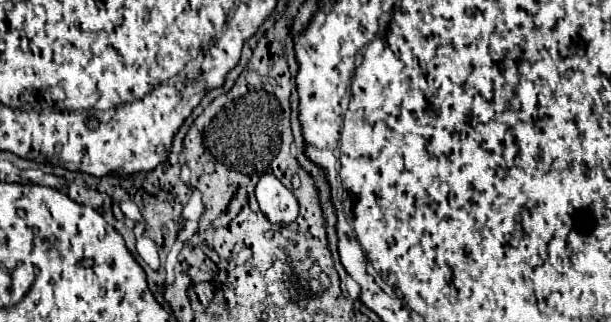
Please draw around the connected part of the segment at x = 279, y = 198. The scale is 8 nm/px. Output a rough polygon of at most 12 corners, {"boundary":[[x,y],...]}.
{"boundary":[[273,174],[259,178],[255,196],[273,224],[291,224],[299,206]]}

